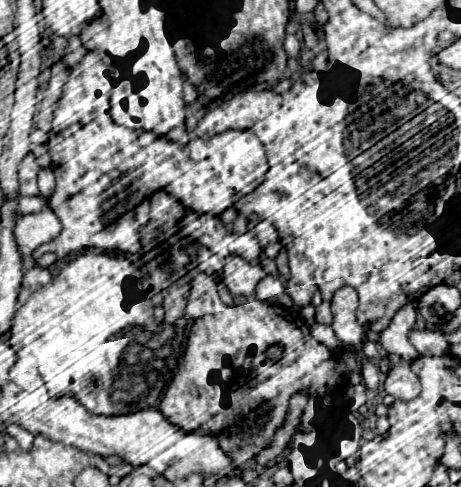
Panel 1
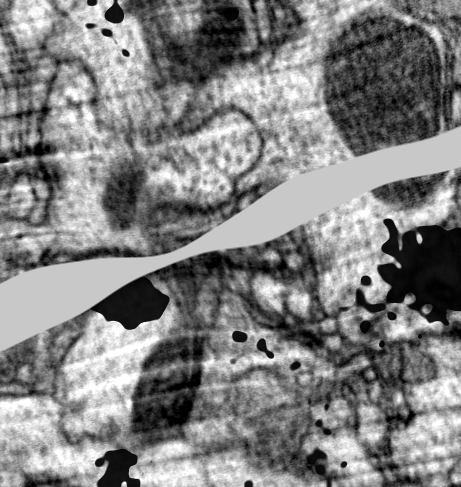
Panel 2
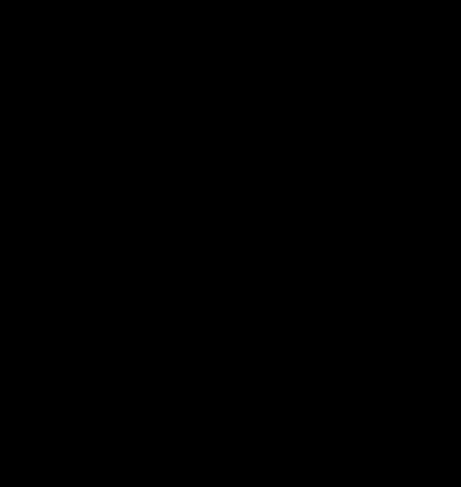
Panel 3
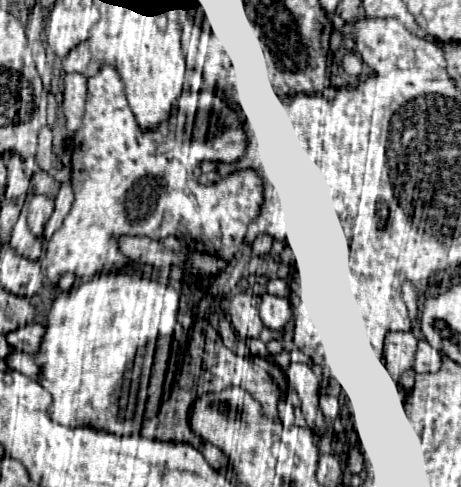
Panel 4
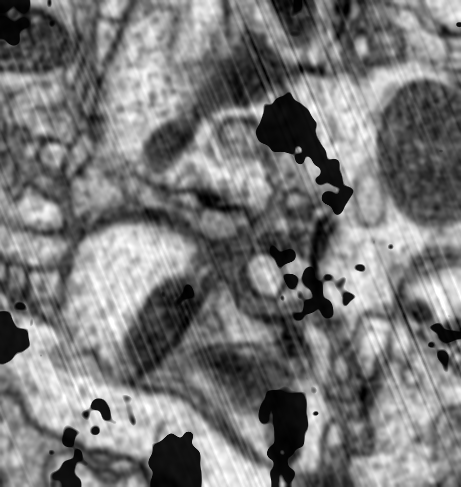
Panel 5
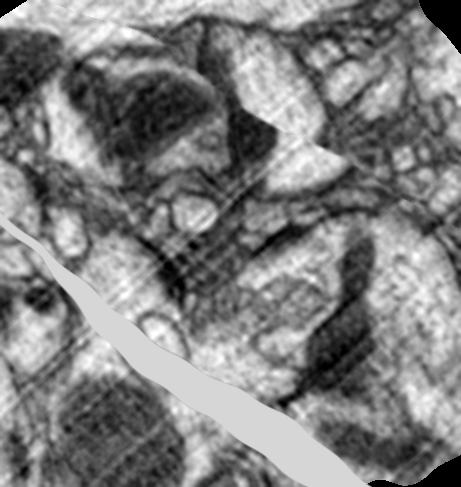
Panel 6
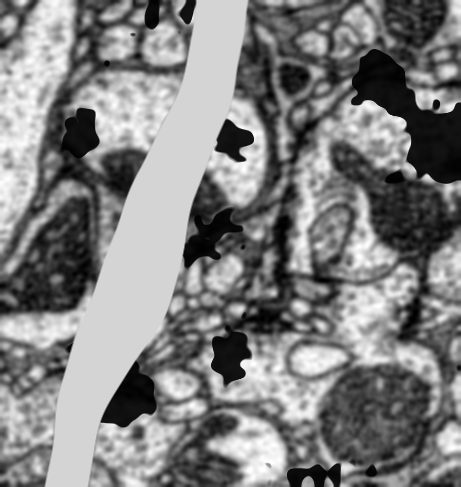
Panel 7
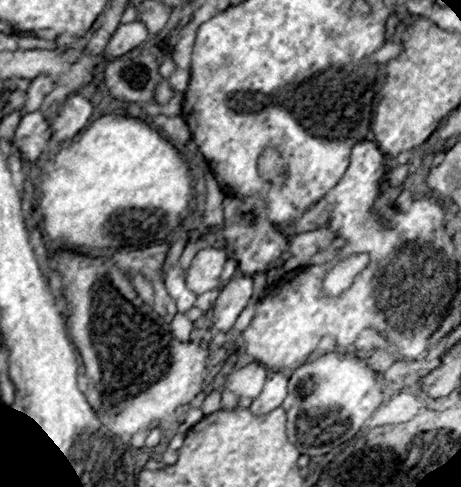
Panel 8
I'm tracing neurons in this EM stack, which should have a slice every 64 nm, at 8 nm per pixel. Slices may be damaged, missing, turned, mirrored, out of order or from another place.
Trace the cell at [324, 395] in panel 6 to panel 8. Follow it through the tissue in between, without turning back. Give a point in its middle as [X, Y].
[425, 83]

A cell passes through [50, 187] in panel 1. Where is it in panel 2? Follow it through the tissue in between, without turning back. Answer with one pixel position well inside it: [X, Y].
[41, 187]

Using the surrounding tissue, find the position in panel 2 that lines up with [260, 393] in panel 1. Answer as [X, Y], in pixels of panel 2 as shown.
[280, 406]

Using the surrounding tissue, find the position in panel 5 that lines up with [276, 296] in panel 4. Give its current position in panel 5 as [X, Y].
[302, 256]

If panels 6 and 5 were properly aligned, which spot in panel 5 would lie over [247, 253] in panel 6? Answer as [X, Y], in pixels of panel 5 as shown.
[249, 211]

